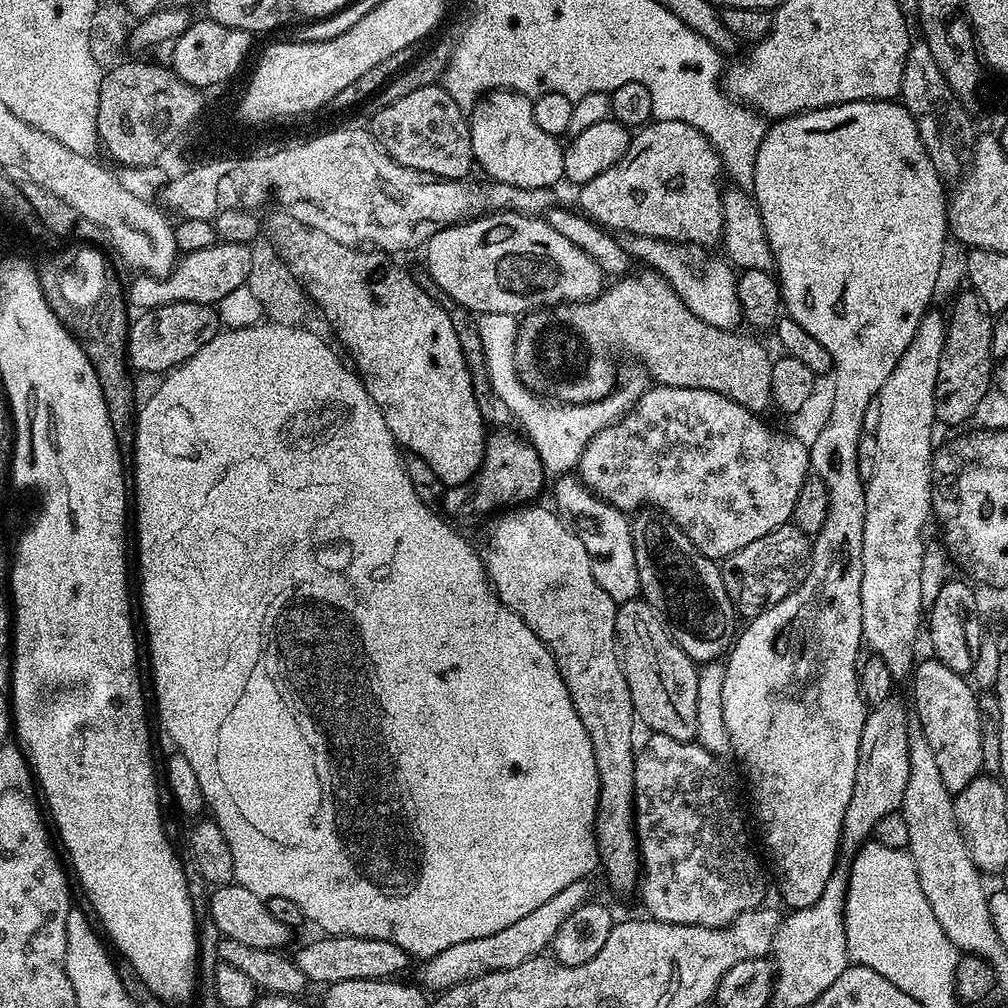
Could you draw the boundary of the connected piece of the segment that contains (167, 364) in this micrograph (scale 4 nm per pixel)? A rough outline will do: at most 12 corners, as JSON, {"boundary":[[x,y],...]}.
{"boundary":[[174,302],[128,329],[133,369],[180,367],[222,328],[217,309]]}

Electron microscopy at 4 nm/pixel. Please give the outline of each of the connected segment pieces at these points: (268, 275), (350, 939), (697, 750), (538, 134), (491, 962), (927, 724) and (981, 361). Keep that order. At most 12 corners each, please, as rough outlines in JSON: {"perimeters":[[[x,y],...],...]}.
{"perimeters":[[[275,242],[250,247],[246,287],[275,323],[330,325]],[[319,937],[294,953],[313,985],[389,979],[412,963],[396,943]],[[647,737],[634,762],[638,897],[723,928],[764,876],[721,761]],[[521,92],[470,112],[472,159],[489,181],[552,188],[564,150]],[[587,879],[558,890],[498,934],[419,965],[439,994],[547,953],[558,926],[589,903]],[[938,659],[910,677],[946,790],[982,772],[978,692]],[[965,290],[946,322],[936,419],[972,420],[994,380],[993,313]]]}

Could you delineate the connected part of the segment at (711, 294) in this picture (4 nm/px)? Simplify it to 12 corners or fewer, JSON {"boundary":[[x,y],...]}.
{"boundary":[[653,236],[622,247],[664,277],[702,322],[740,318],[738,276],[727,259]]}

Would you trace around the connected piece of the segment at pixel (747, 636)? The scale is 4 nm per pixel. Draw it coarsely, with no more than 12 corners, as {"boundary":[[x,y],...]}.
{"boundary":[[903,103],[767,125],[751,195],[832,359],[828,513],[722,718],[780,892],[835,867],[866,715],[864,423],[940,280]]}

